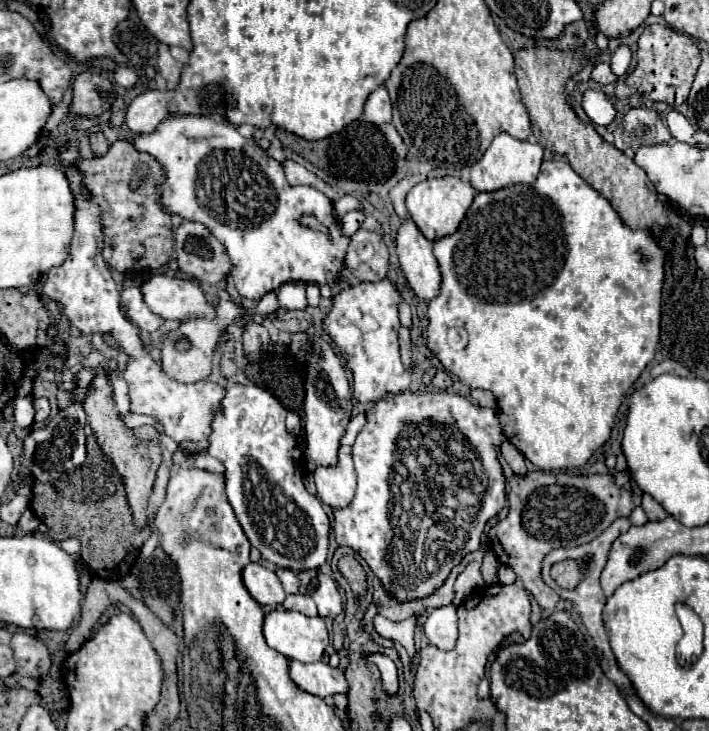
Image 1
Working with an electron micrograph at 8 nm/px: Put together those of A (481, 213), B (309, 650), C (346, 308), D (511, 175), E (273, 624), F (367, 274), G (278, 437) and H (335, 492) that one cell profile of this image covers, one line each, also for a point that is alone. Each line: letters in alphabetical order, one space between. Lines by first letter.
A
B E
C
D
F
G
H

